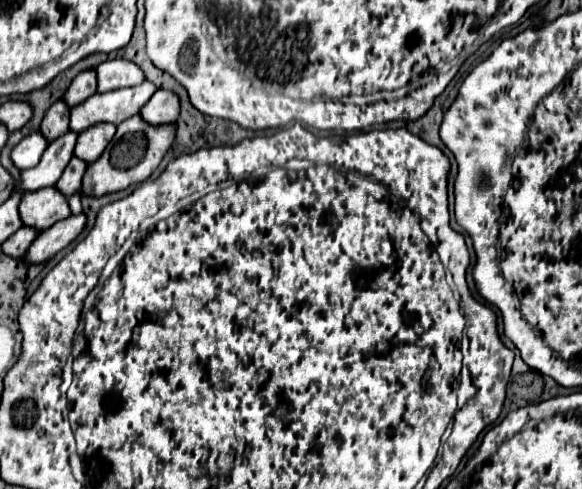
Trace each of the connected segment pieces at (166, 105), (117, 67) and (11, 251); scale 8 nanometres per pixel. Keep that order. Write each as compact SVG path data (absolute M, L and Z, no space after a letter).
M156 90L152 100L140 108L140 118L148 124L172 124L180 114L180 104L174 92Z
M122 58L102 62L96 68L96 78L98 78L98 86L96 86L98 94L128 88L128 86L138 86L144 82L142 70L134 62Z
M22 226L18 232L14 232L14 236L10 236L6 242L2 242L2 252L10 258L22 258L36 236L38 236L38 232L34 228Z

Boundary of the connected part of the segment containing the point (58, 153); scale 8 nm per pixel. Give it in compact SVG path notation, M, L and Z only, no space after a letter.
M66 132L64 136L54 140L44 150L38 166L20 172L20 182L16 184L14 192L24 194L24 192L34 192L34 190L40 190L40 188L54 186L58 182L58 178L62 176L64 168L68 166L68 160L72 158L76 138L78 138L78 134Z

